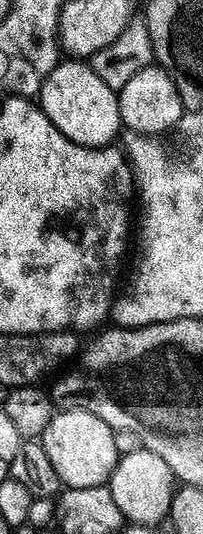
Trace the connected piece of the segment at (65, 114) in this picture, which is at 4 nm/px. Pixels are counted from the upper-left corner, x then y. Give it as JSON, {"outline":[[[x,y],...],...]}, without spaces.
{"outline":[[[80,59],[61,60],[50,71],[50,75],[42,83],[38,94],[38,104],[44,113],[66,135],[75,145],[91,145],[93,147],[108,147],[113,144],[116,132],[121,132],[122,122],[120,120],[120,99],[117,90],[106,87],[98,75],[94,75],[91,64],[85,63]]]}

